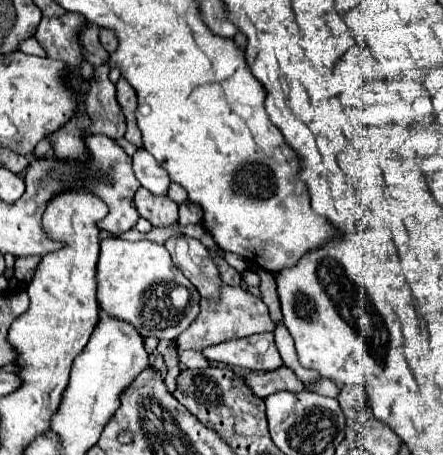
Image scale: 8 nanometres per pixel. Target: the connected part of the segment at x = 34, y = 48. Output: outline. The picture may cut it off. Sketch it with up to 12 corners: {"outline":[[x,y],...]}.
{"outline":[[34,37],[18,47],[26,55],[44,57],[44,49]]}

